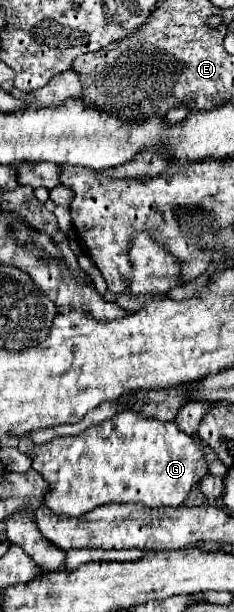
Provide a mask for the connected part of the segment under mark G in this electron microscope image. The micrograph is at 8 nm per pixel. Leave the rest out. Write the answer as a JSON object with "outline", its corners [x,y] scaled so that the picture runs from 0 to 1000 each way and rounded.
{"outline":[[[521,672],[521,675],[504,675],[504,678],[487,678],[487,681],[453,685],[453,688],[436,688],[427,694],[376,698],[376,701],[368,701],[359,708],[342,708],[342,711],[316,711],[316,714],[239,714],[239,717],[222,717],[214,724],[154,727],[145,743],[137,743],[137,737],[128,737],[120,747],[137,750],[137,766],[154,766],[154,770],[188,779],[188,786],[214,792],[214,806],[197,809],[205,828],[214,828],[231,838],[248,838],[248,842],[274,838],[274,842],[308,842],[308,845],[350,842],[350,838],[376,838],[385,832],[427,828],[427,825],[453,825],[453,822],[607,822],[615,828],[709,828],[709,825],[718,825],[718,828],[769,828],[769,825],[786,822],[786,815],[803,812],[812,799],[846,789],[846,779],[889,770],[889,760],[880,760],[880,753],[872,753],[872,747],[863,747],[863,737],[855,737],[855,730],[821,721],[812,711],[778,708],[735,688],[726,688],[726,691],[692,691],[692,688],[667,688],[667,685],[624,685],[624,681],[607,681],[607,678],[590,678],[590,675],[564,675],[564,672]]]}

